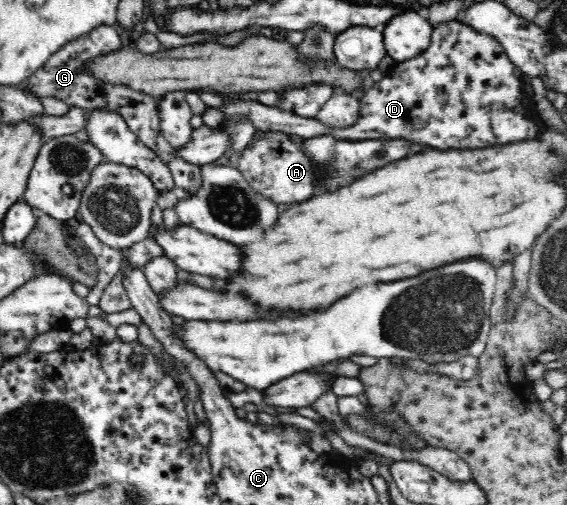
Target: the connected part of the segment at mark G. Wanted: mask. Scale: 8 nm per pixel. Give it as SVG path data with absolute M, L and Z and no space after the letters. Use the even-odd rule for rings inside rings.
M101 25L59 50L58 54L55 54L50 62L43 66L43 69L39 69L31 79L27 80L27 89L41 98L57 98L70 108L77 107L85 111L90 109L118 110L126 118L131 131L167 163L173 175L174 185L187 191L190 195L194 195L202 186L201 167L187 164L174 155L173 145L163 137L160 129L155 97L145 92L138 92L125 84L110 84L105 80L100 80L88 69L88 65L91 65L96 59L107 57L112 52L123 51L129 46L116 25Z

